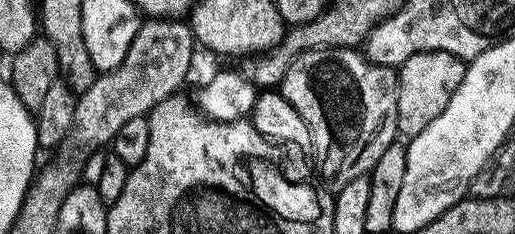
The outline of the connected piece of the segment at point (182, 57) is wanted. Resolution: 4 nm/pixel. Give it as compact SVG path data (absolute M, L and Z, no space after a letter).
M170 16L151 17L144 20L139 26L137 35L133 39L133 43L129 43L129 51L125 55L125 59L121 59L121 63L115 69L109 69L100 72L96 76L93 87L89 87L89 91L78 94L75 103L75 118L73 119L73 127L69 131L69 135L54 150L51 165L55 169L59 169L62 165L67 165L71 161L71 174L60 183L59 186L49 185L47 180L50 179L51 173L47 169L40 168L34 174L33 180L27 186L29 195L37 195L37 189L41 191L41 199L49 197L51 207L61 211L61 203L65 203L65 199L72 191L84 180L83 172L87 169L87 164L91 161L91 156L98 151L102 145L110 146L115 140L117 131L121 131L121 127L125 127L125 123L129 123L129 119L137 119L144 115L150 114L157 103L161 103L167 97L172 96L183 85L183 80L187 77L187 72L191 69L191 56L197 50L197 42L193 34L191 34L190 24L183 19L172 19Z

